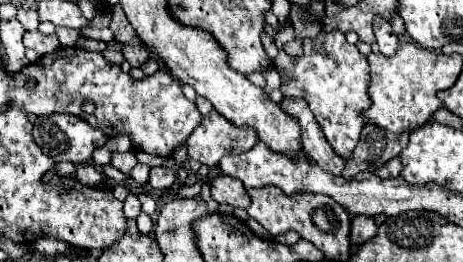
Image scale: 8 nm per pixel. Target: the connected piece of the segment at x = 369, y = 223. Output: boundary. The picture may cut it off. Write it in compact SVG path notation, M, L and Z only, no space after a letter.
M354 216L352 218L352 230L350 230L352 244L364 244L376 232L378 232L378 226L376 226L374 218L370 218L370 216Z

